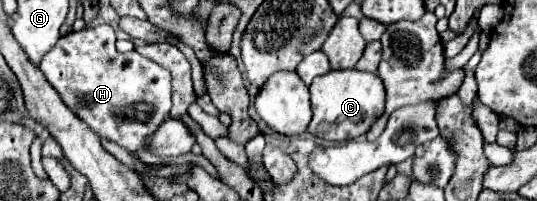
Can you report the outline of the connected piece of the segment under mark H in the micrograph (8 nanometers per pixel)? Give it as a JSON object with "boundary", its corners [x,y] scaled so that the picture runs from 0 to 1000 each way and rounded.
{"boundary":[[[179,129],[179,139],[156,139],[153,159],[130,159],[115,179],[104,229],[86,259],[71,318],[71,338],[82,358],[86,398],[104,438],[104,458],[115,478],[119,517],[149,577],[186,687],[209,697],[223,716],[235,746],[257,756],[268,746],[276,716],[276,677],[287,667],[298,617],[313,587],[313,557],[320,537],[320,428],[317,428],[317,358],[302,338],[298,318],[261,279],[257,259],[216,259],[216,189],[209,129]]]}

